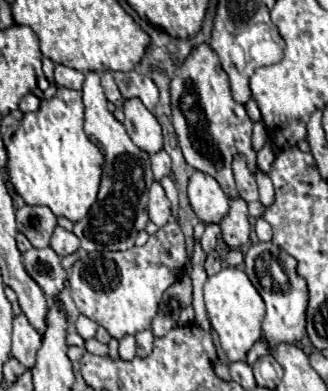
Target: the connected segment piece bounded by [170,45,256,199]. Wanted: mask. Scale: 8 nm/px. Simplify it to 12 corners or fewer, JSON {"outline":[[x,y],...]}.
{"outline":[[210,45],[170,83],[188,167],[240,197],[232,161],[256,173],[252,121]]}

